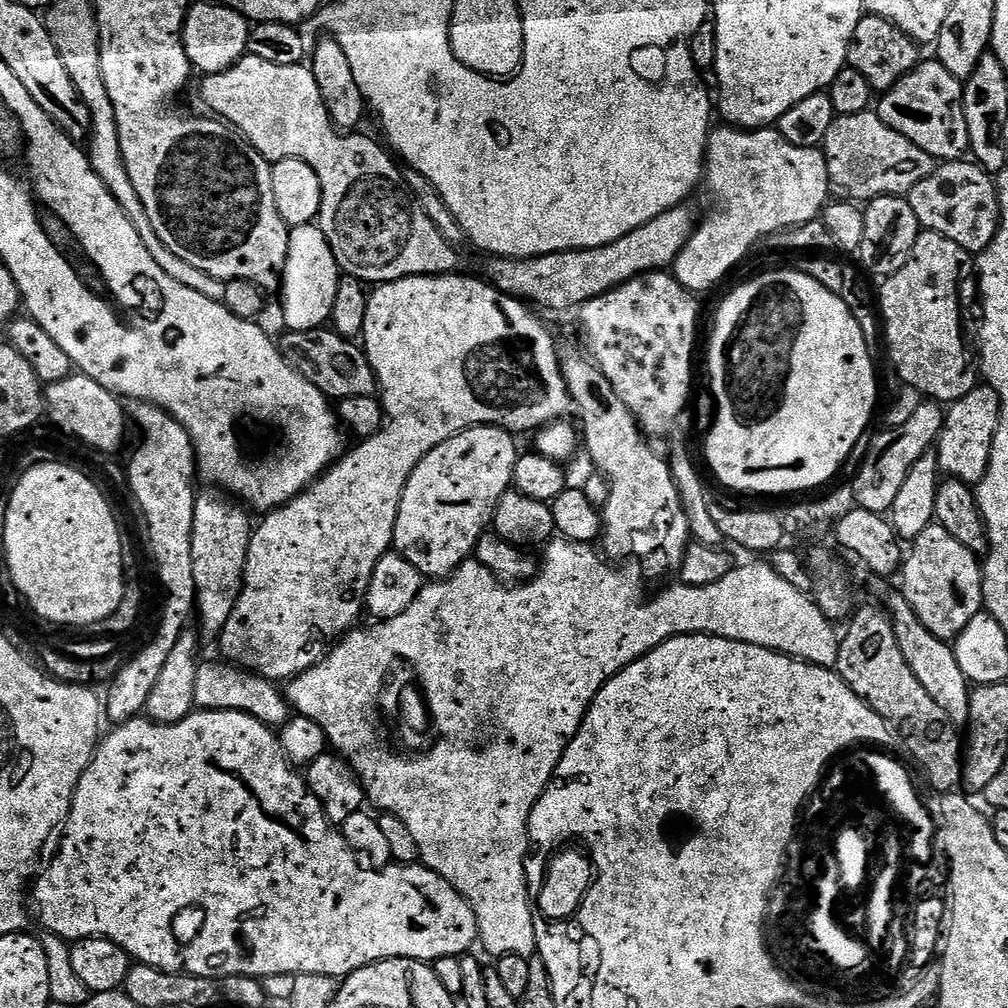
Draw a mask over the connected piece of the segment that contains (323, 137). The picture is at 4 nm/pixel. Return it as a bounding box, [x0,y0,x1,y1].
[200,54,457,286]

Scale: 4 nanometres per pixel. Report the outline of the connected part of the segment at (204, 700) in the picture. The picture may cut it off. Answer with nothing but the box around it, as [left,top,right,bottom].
[194,662,288,726]

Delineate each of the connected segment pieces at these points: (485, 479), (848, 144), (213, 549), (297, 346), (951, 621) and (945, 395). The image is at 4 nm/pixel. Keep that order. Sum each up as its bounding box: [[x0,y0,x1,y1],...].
[[392,428,518,578],[822,110,938,202],[192,486,254,638],[282,327,378,402],[902,522,985,641],[878,231,978,406]]

